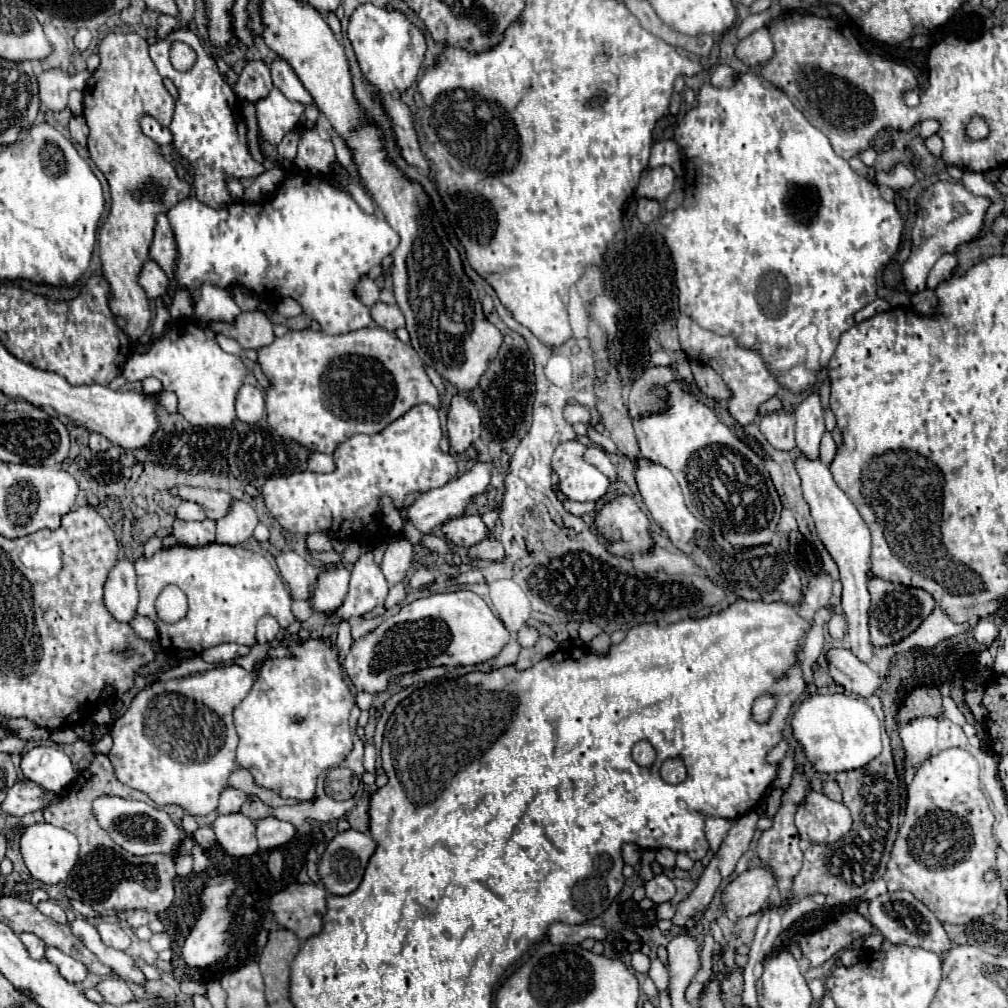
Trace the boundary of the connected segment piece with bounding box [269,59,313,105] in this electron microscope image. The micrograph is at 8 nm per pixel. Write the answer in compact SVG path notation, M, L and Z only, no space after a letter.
M275 59L271 65L271 79L275 83L275 87L279 87L285 97L293 99L293 101L301 101L305 105L309 105L313 99L309 95L309 91L303 87L303 83L299 81L299 77L295 75L295 71L291 69L291 65L283 59Z

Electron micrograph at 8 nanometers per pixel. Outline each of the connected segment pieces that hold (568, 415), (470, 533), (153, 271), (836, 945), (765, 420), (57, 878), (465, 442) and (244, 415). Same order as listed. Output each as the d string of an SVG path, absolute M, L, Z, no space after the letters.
M569 403L567 407L565 407L565 419L571 423L571 425L575 425L575 423L591 423L591 415L589 415L589 411L583 407L583 405L579 405L579 403Z
M479 515L453 517L443 523L441 531L447 537L447 541L451 541L457 547L471 547L473 543L477 543L485 535L489 535L489 529L485 527L485 523L481 521Z
M145 261L141 273L139 273L139 285L143 287L145 295L149 299L157 299L159 295L165 293L167 285L169 285L169 279L165 277L163 269L155 263L155 261Z
M841 913L825 929L811 935L795 935L799 951L811 961L811 967L825 963L837 951L849 947L853 941L873 935L877 929L859 913Z
M775 411L761 417L761 433L767 441L781 451L791 451L795 447L795 415L789 411Z
M35 823L21 831L23 861L25 861L27 869L31 871L31 875L47 885L57 885L69 877L73 865L77 863L77 853L79 853L77 837L73 837L73 833L69 833L61 827L55 827L49 823Z
M457 393L451 399L451 407L447 411L447 433L451 441L451 449L463 453L481 433L481 417L479 407L473 399Z
M241 385L237 391L237 401L235 401L235 411L237 419L245 423L257 423L263 413L265 413L265 399L263 399L263 389L257 385Z

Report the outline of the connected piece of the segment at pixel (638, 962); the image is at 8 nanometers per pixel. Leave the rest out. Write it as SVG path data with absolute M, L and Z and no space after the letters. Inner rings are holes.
M641 951L634 952L631 955L631 965L635 972L647 973L650 967L650 958Z

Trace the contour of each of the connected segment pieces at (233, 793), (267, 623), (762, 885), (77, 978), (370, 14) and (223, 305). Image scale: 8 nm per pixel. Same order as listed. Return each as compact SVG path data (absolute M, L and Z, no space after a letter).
M226 788L220 795L218 812L219 814L238 813L247 799L247 795L242 791Z
M271 615L261 617L257 623L257 643L271 643L279 635L279 631L281 631L281 627L275 617L271 617Z
M757 867L741 873L723 893L723 907L729 919L747 917L763 911L769 905L769 891L777 885L777 877L767 867Z
M47 947L45 959L47 959L47 961L53 961L53 963L59 967L61 977L65 977L67 981L73 981L73 983L81 983L81 981L87 977L87 973L89 973L87 967L85 967L81 961L73 959L71 955L61 953L61 951L55 949L55 947Z
M363 3L359 5L347 27L347 37L351 41L353 53L357 57L357 63L363 71L363 77L381 93L405 93L417 79L427 41L425 33L413 25L407 15L399 9L391 7L377 7L373 3Z
M205 283L193 291L195 313L193 321L201 327L207 327L209 321L233 321L241 309L235 305L227 289Z

